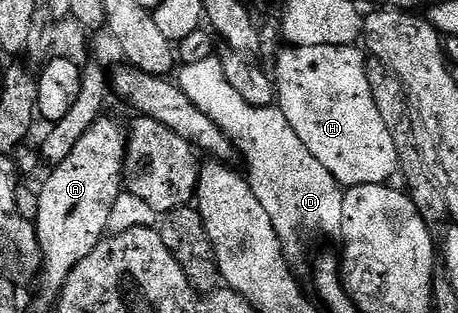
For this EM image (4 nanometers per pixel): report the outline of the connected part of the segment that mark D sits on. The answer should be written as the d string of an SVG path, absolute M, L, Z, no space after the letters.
M216 56L198 60L198 64L180 66L178 72L179 88L190 104L198 107L232 141L242 162L244 158L248 165L248 183L252 185L258 204L262 204L264 214L270 216L270 224L274 224L274 232L289 259L296 260L303 252L304 241L311 230L339 235L344 203L340 181L326 172L319 160L310 156L306 144L298 140L279 105L246 104L246 100L242 100L242 96L230 85L230 80L226 80L226 72Z

